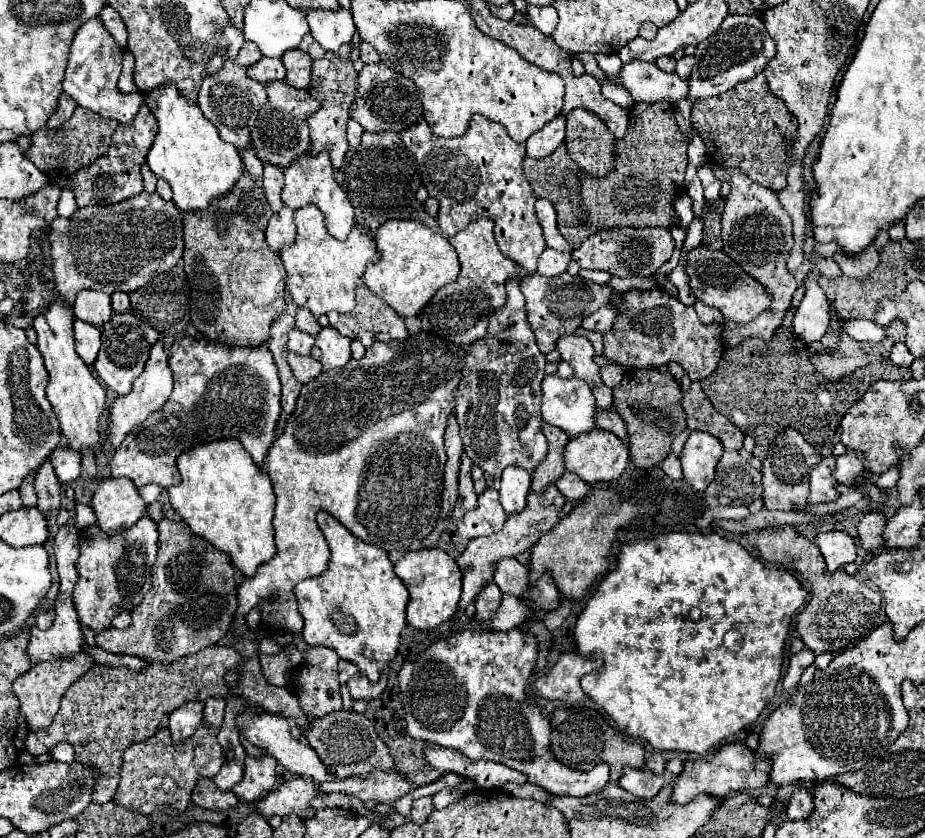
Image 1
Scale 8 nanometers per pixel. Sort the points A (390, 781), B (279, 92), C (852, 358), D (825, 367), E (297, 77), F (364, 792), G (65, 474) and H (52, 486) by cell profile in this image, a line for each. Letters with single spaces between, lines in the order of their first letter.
A F
B
C D
E
G
H

